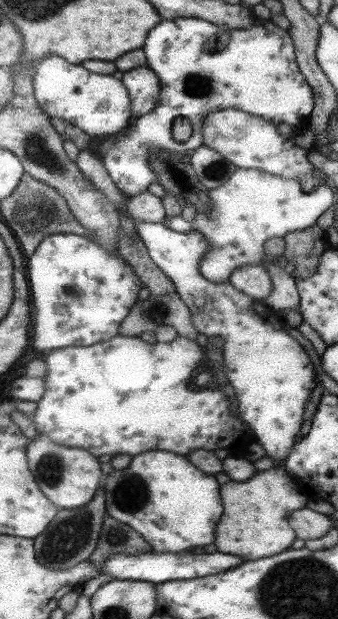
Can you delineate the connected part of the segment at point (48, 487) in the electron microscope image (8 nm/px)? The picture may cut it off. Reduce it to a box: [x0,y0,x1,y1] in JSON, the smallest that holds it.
[27,436,101,508]

